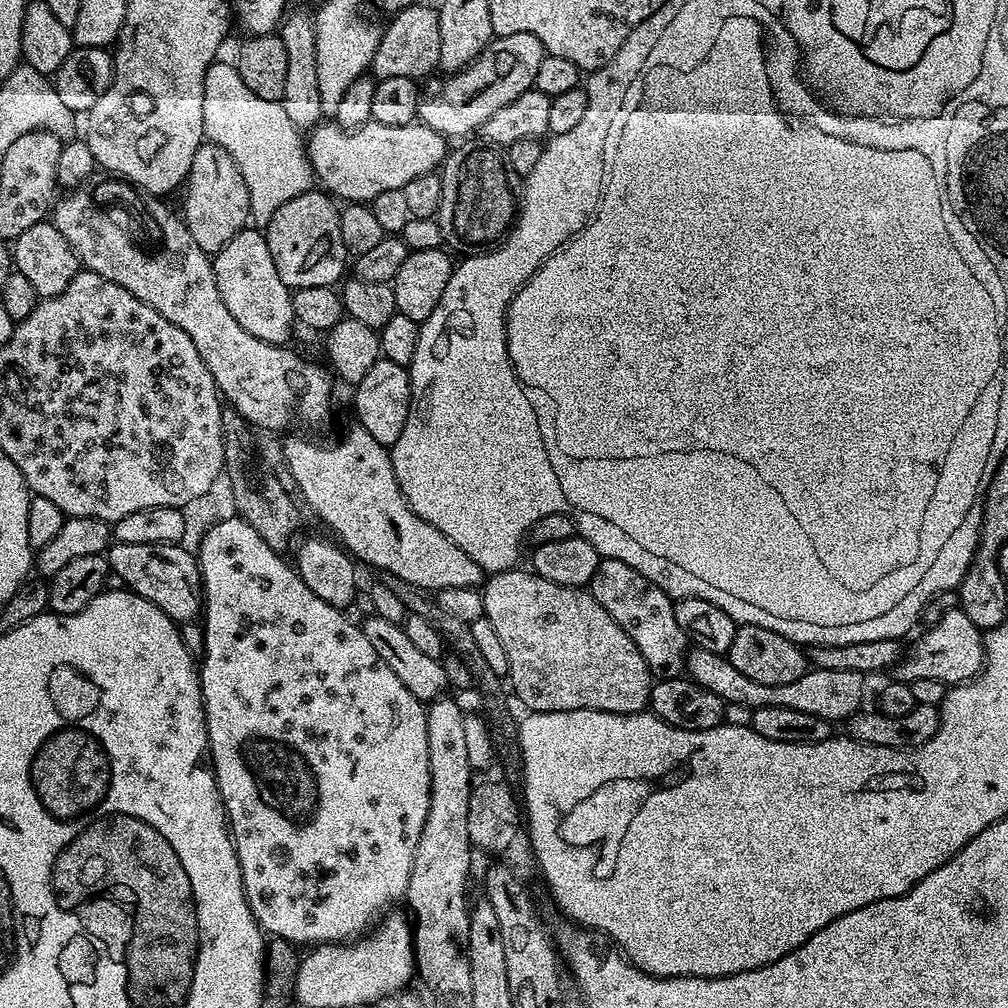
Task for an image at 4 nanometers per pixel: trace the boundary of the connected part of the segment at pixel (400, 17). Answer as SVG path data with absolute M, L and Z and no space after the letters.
M420 2L406 6L395 13L392 20L380 33L378 50L372 59L371 75L377 81L395 76L411 76L421 78L427 72L440 68L440 51L442 50L442 34L440 33L440 14L435 7L427 8Z

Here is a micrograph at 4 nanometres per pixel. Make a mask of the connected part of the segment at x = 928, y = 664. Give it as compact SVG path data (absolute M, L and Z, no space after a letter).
M952 606L937 624L930 625L909 648L907 645L903 649L894 665L894 676L897 681L909 685L918 682L918 678L931 678L945 686L955 686L974 679L983 668L984 636L981 629L976 628L970 618L966 618L959 606Z

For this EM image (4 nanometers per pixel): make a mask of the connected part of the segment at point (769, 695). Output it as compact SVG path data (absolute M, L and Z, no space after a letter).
M689 647L686 653L686 676L706 691L716 694L725 705L737 704L740 708L751 710L762 706L786 706L790 710L802 710L802 714L814 714L829 722L847 721L861 711L864 700L865 673L854 670L822 670L809 667L795 682L786 682L786 686L765 686L746 678L728 661L727 655L701 648Z

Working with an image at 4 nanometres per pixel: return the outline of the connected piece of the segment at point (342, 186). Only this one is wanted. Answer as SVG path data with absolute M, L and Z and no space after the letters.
M321 122L307 133L306 151L315 183L323 191L340 202L370 202L385 190L404 189L406 182L418 178L418 174L436 172L447 157L450 144L443 134L419 122L406 126L369 122L351 130L342 129L335 122Z

